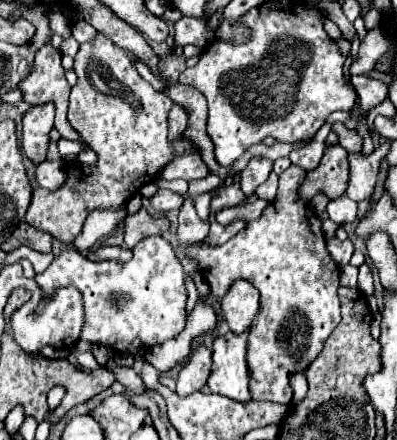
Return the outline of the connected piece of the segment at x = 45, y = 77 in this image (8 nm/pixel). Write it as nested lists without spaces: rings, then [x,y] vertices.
[[[52,47],[48,49],[40,49],[36,59],[34,59],[34,67],[32,67],[32,73],[18,85],[24,93],[24,101],[30,103],[30,105],[40,105],[40,103],[46,103],[46,101],[54,101],[56,103],[56,129],[60,133],[60,137],[64,139],[70,139],[70,141],[78,141],[82,145],[82,151],[78,153],[78,161],[84,163],[84,165],[94,165],[96,163],[96,151],[78,135],[78,131],[74,131],[66,119],[66,113],[68,113],[68,97],[70,97],[70,85],[64,77],[64,67],[60,63],[60,53],[54,51]]]

